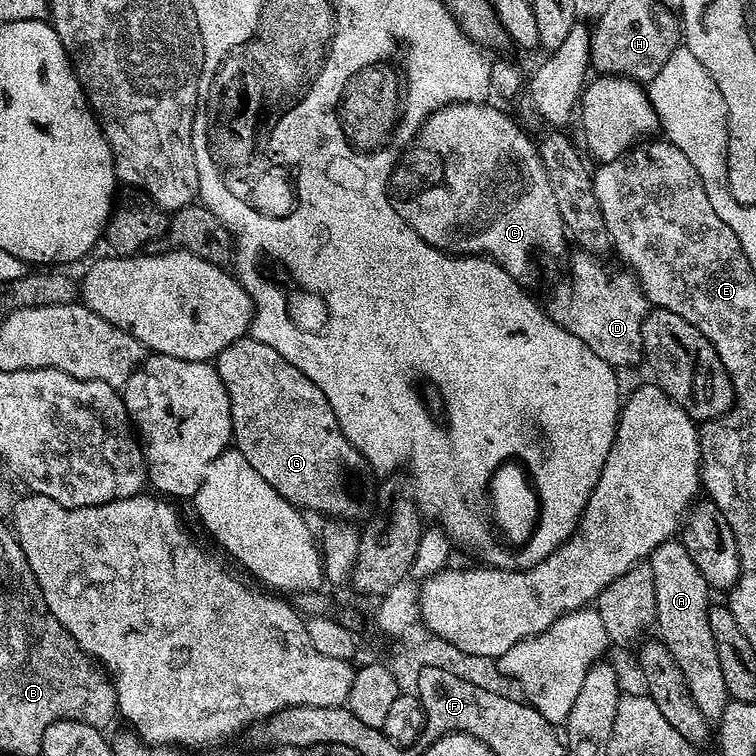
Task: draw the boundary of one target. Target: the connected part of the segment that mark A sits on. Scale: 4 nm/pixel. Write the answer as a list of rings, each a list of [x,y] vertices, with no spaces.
[[[676,538],[655,548],[650,563],[654,570],[655,627],[660,628],[658,639],[670,654],[674,654],[674,662],[678,662],[678,670],[682,670],[682,678],[686,678],[690,698],[694,698],[698,710],[702,710],[706,717],[718,718],[726,710],[730,697],[722,678],[722,666],[718,663],[714,634],[710,634],[710,589],[706,578],[702,578],[702,570],[694,566],[694,558],[690,558],[686,546]]]

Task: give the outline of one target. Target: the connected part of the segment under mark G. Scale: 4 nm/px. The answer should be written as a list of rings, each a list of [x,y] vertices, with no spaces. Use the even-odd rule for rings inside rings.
[[[251,334],[234,341],[230,346],[226,346],[226,350],[217,354],[214,367],[218,378],[222,378],[228,396],[232,400],[230,402],[232,439],[234,447],[240,451],[242,458],[246,458],[246,462],[250,462],[250,466],[254,466],[254,470],[258,470],[258,474],[262,474],[262,478],[266,478],[266,482],[270,482],[270,486],[274,486],[274,490],[278,490],[278,494],[282,494],[282,498],[286,498],[297,508],[307,510],[309,513],[311,513],[310,511],[321,512],[322,515],[328,516],[324,518],[337,516],[340,520],[358,519],[364,512],[364,496],[360,493],[360,483],[370,476],[368,463],[363,454],[342,434],[342,430],[338,426],[338,418],[334,418],[334,410],[330,410],[330,402],[326,402],[326,394],[322,394],[322,390],[318,390],[318,386],[314,382],[310,382],[310,378],[306,378],[303,368],[295,368],[290,362],[286,362],[286,358],[282,358],[282,354],[278,354],[278,350],[266,346],[266,342],[258,342]]]

